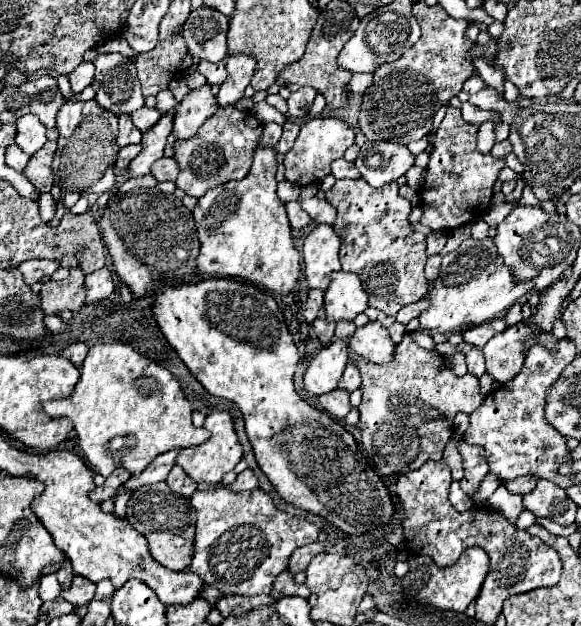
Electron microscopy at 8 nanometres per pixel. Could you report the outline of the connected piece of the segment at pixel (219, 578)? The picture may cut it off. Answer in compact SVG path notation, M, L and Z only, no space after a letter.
M225 487L195 491L191 503L197 511L197 525L195 555L189 571L217 587L223 595L269 595L275 577L287 569L293 551L319 537L315 523L277 509L263 489L243 493Z

